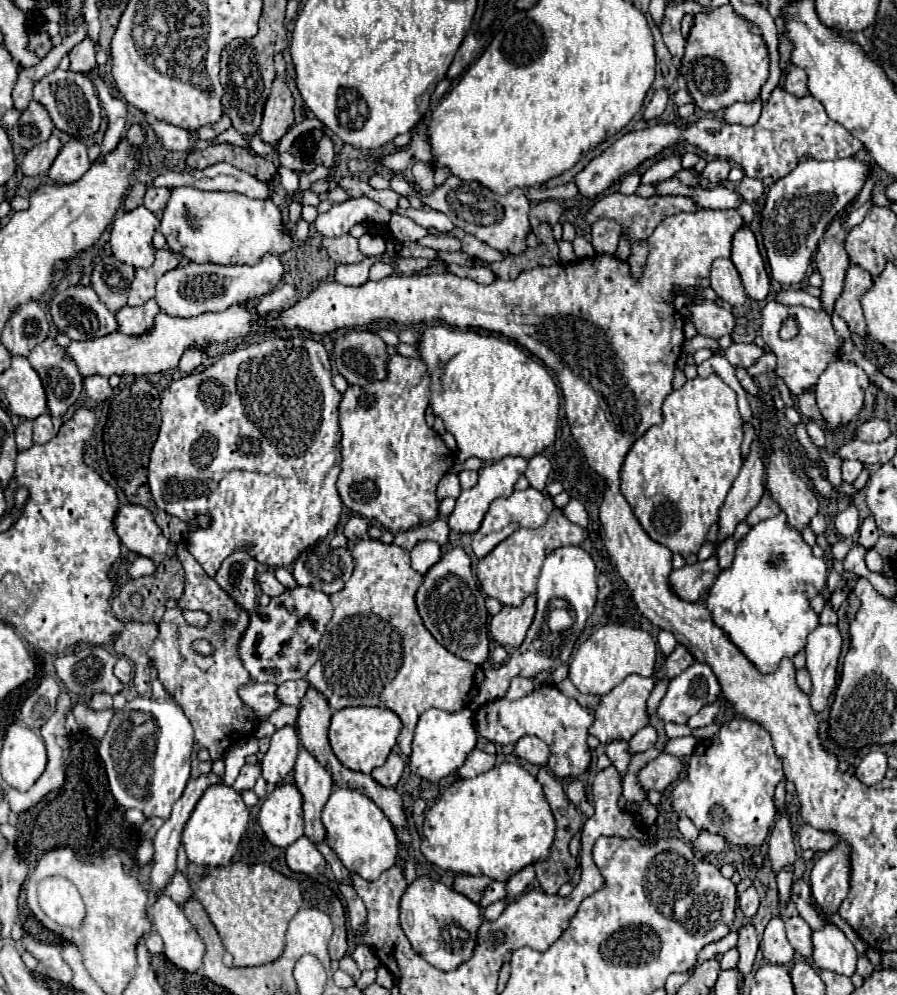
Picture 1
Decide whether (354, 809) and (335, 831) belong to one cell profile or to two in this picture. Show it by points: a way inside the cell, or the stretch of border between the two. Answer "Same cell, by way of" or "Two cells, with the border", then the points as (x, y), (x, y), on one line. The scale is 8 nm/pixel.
Same cell, by way of (340, 817)

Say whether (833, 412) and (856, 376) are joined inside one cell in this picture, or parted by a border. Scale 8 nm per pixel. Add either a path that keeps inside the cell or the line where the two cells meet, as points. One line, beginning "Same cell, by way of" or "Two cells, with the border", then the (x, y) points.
Same cell, by way of (844, 393)

